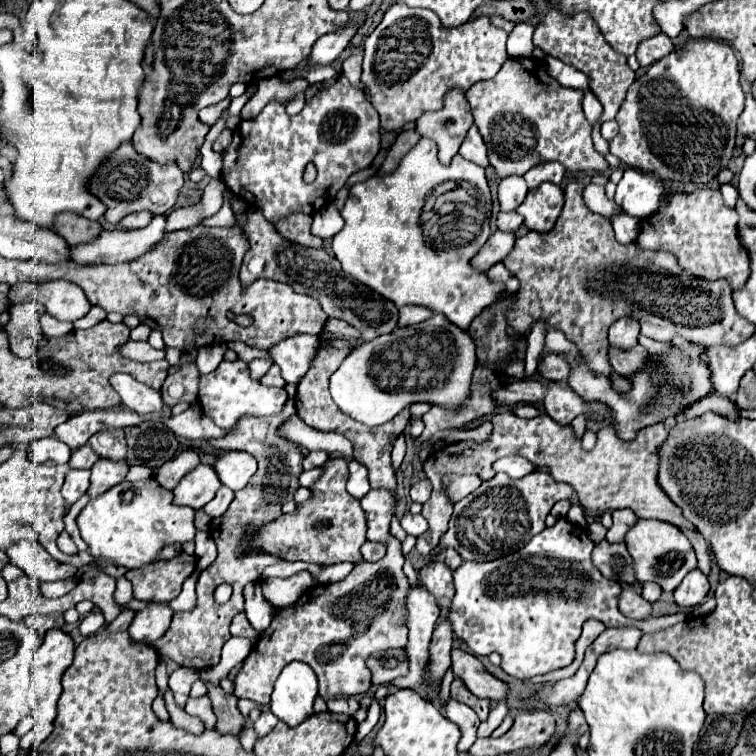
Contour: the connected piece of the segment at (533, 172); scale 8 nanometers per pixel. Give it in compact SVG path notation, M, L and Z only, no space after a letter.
M542 162L542 164L536 164L534 168L530 168L524 174L524 178L526 178L530 190L536 188L536 186L540 186L542 182L560 184L562 178L564 178L564 166L558 164L558 162Z

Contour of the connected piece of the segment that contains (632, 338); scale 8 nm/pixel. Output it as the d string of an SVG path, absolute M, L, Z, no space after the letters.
M620 318L610 326L608 342L620 348L632 348L632 344L638 344L638 334L640 326L634 318Z

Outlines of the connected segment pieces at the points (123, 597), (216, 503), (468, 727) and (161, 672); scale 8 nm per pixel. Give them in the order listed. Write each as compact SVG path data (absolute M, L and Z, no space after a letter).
M125 576L116 579L114 599L121 606L125 606L129 601L134 599L132 584Z
M222 486L222 488L216 492L214 500L210 500L202 510L204 510L208 516L220 516L220 514L226 512L228 504L232 502L232 496L234 496L234 492L232 492L230 488Z
M448 700L446 704L446 712L448 712L448 718L460 728L462 732L462 738L456 746L458 752L466 752L474 742L476 742L476 730L478 730L478 716L472 708L468 708L466 704L460 704L456 700Z
M158 660L158 666L156 666L156 682L158 682L160 694L162 694L168 688L168 672L166 672L164 660Z

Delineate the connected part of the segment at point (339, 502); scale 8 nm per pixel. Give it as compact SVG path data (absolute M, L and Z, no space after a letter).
M330 458L322 466L322 476L310 486L312 498L298 504L292 514L282 514L274 522L260 528L248 526L246 534L236 550L236 556L248 552L272 554L288 562L312 562L318 566L330 566L338 562L362 562L360 546L366 542L366 520L360 502L346 492L348 462L344 458Z

